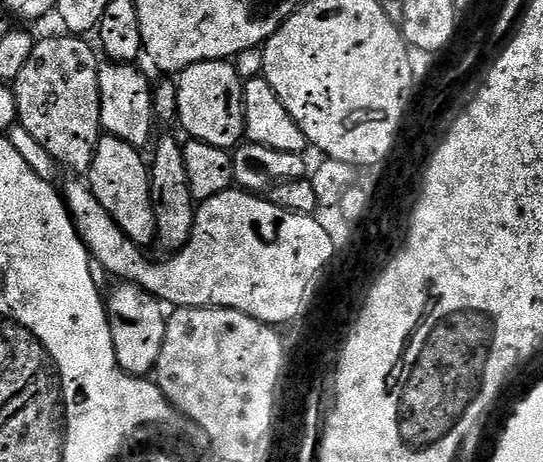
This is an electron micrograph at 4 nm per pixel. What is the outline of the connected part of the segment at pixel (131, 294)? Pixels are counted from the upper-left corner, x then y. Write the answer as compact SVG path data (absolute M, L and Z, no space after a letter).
M130 284L116 285L111 298L106 299L107 319L111 325L111 339L117 356L117 364L126 374L147 376L154 371L161 356L161 348L167 331L167 318L164 307L158 298Z

